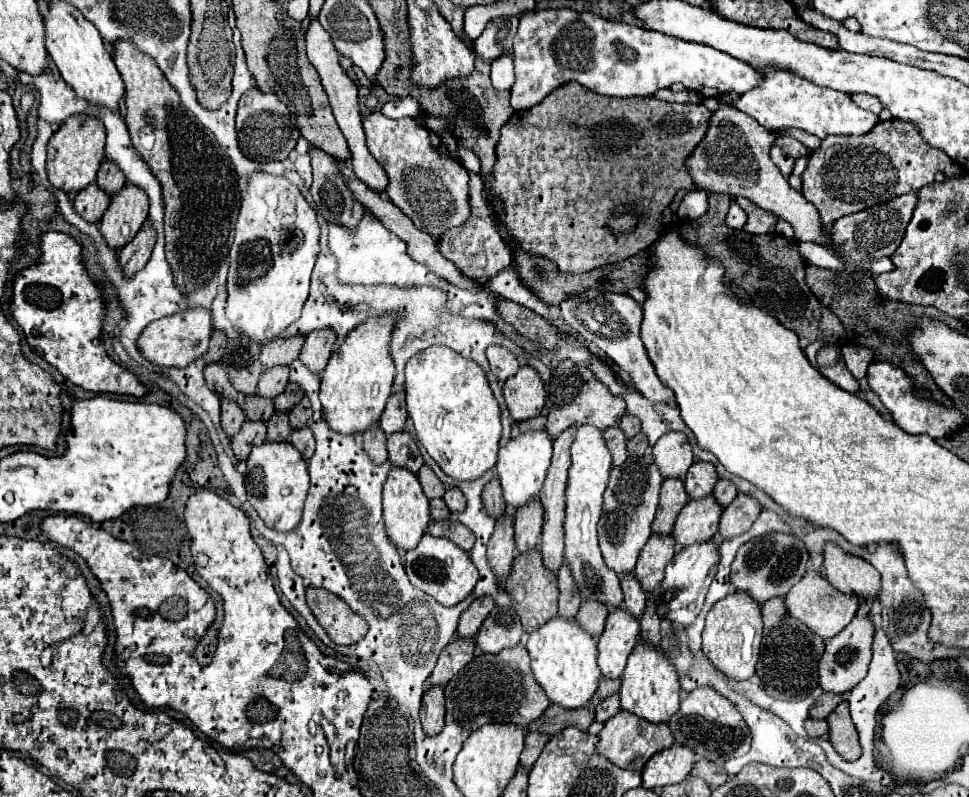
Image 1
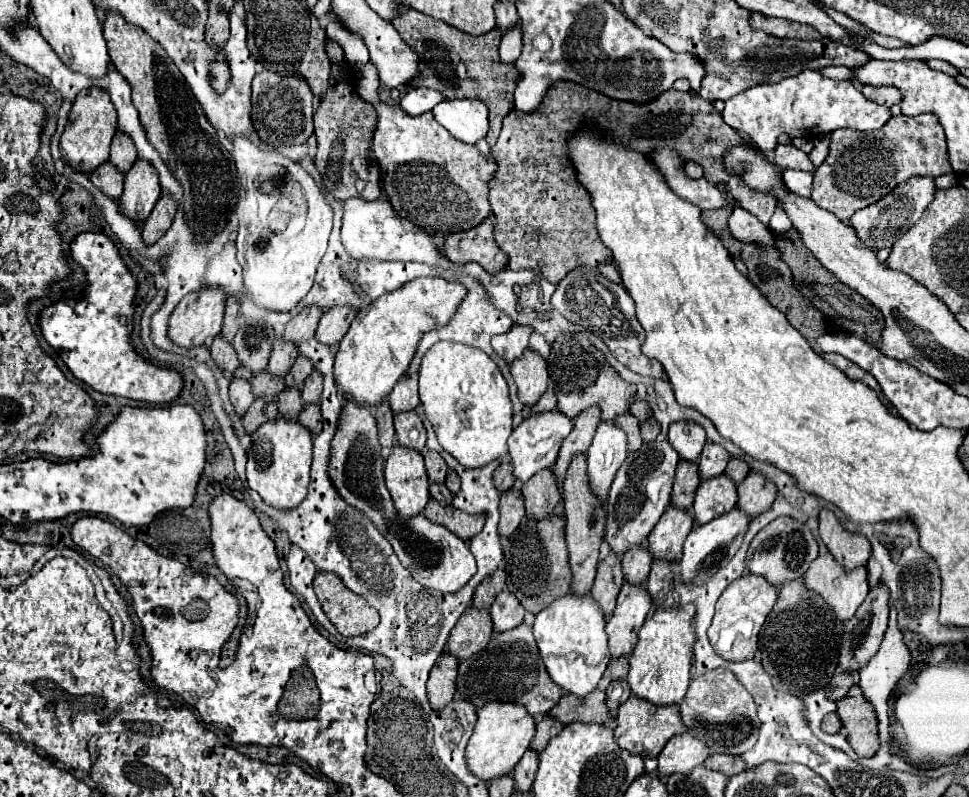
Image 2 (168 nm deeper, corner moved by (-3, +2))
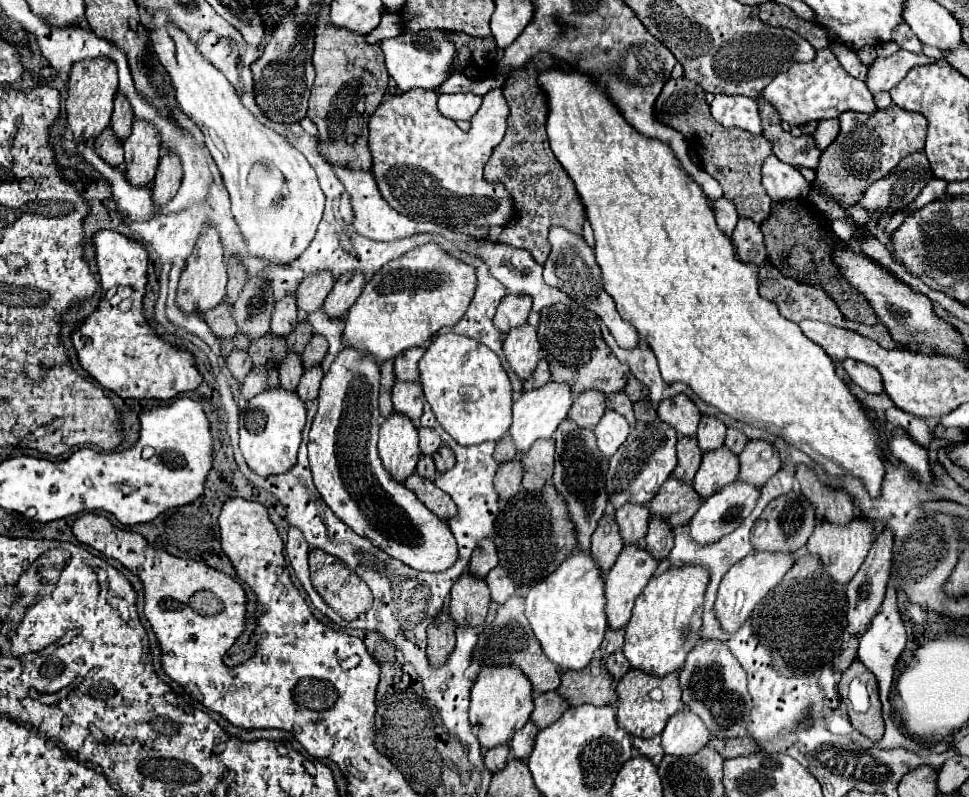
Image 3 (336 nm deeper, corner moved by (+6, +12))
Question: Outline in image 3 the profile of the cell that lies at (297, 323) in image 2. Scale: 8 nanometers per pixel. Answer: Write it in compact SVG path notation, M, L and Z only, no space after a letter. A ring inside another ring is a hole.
M316 273L314 277L306 277L296 289L296 307L300 313L314 313L322 307L326 295L334 285L334 277L330 273Z

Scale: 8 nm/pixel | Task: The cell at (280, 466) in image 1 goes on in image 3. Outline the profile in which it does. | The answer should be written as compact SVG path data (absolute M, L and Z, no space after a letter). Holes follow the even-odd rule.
M284 389L262 391L248 409L240 415L240 451L246 465L260 477L280 475L296 465L298 447L302 441L302 429L306 423L306 409L296 393Z

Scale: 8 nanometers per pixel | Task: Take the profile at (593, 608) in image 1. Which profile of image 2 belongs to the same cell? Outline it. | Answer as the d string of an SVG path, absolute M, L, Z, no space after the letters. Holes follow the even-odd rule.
M609 551L609 555L599 561L595 585L591 589L591 595L595 597L595 601L603 609L605 617L609 617L613 613L615 599L621 591L623 581L625 579L623 579L623 571L621 571L621 557L615 555L613 551Z

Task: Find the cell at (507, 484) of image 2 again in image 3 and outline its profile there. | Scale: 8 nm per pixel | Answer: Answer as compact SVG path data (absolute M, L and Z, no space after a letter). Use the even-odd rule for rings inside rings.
M506 433L498 443L496 443L496 451L494 451L494 459L498 463L506 463L506 461L512 461L516 457L514 453L514 443L510 441L510 435Z

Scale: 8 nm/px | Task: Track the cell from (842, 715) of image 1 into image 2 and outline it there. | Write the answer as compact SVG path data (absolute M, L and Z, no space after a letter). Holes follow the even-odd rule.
M853 685L849 693L837 701L837 713L847 729L847 741L859 757L873 757L879 749L877 715L871 703L863 699L859 685Z

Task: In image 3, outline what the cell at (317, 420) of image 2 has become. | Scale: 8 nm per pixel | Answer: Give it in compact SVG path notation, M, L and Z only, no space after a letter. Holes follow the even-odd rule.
M316 365L314 369L306 369L300 383L298 383L298 397L306 403L306 401L312 401L318 397L318 391L320 391L320 381L322 381L324 373L320 369L320 365Z

